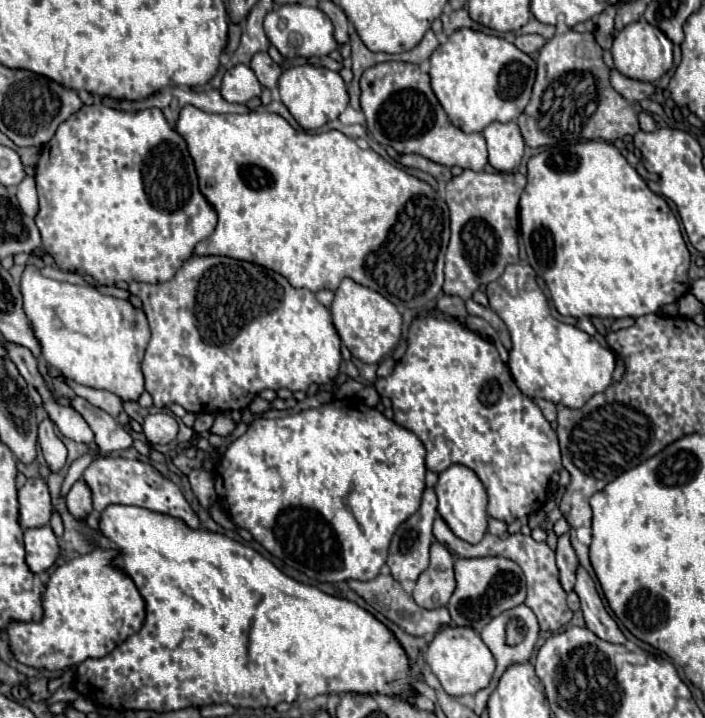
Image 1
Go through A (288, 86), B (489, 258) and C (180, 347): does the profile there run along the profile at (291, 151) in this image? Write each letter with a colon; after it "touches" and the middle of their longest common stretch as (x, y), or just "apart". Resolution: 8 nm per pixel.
A: touches (311, 131)
B: touches (447, 244)
C: touches (260, 266)

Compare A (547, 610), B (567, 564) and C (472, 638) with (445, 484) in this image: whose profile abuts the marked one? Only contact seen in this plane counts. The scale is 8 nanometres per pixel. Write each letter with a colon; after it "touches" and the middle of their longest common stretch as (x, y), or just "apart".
A: touches (459, 536)
B: apart
C: apart

